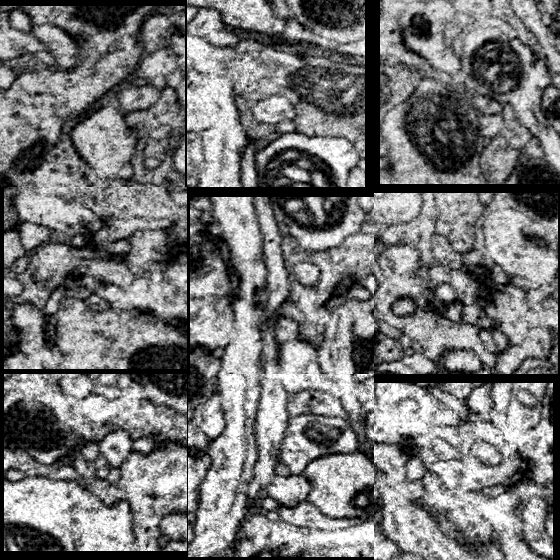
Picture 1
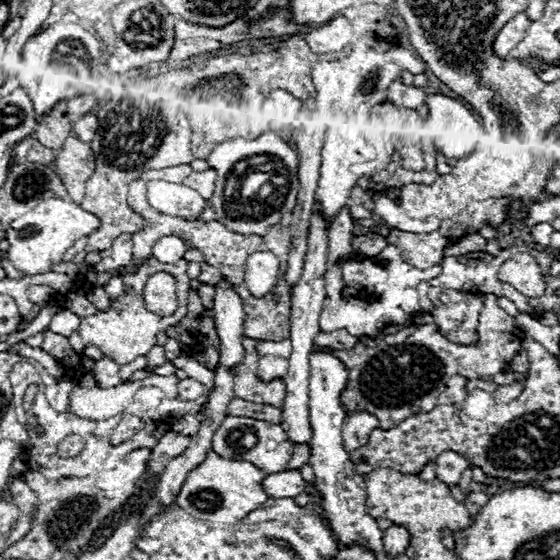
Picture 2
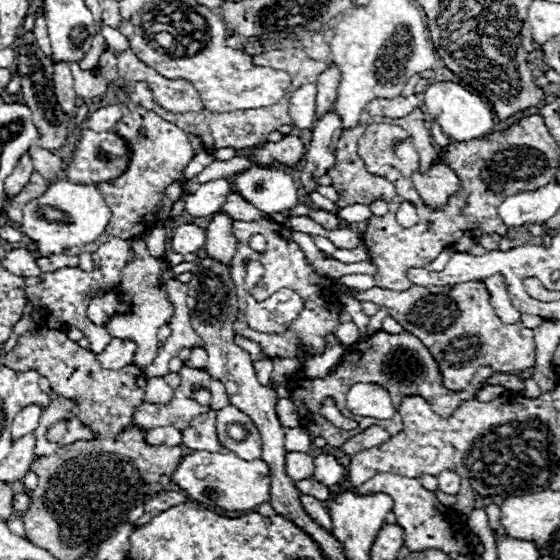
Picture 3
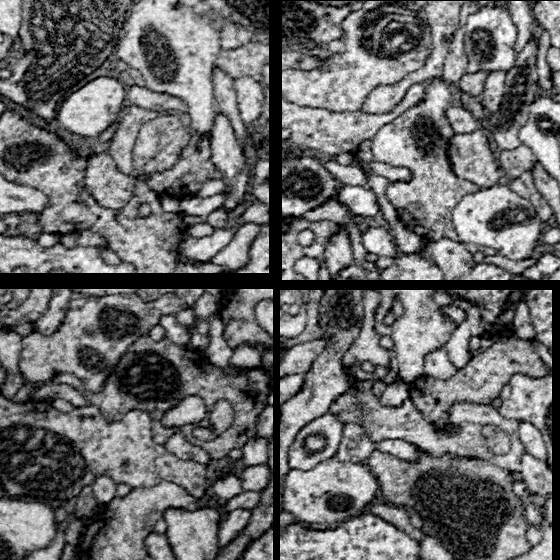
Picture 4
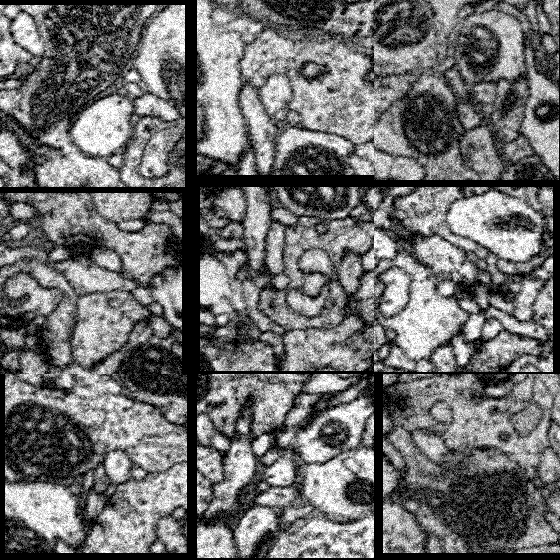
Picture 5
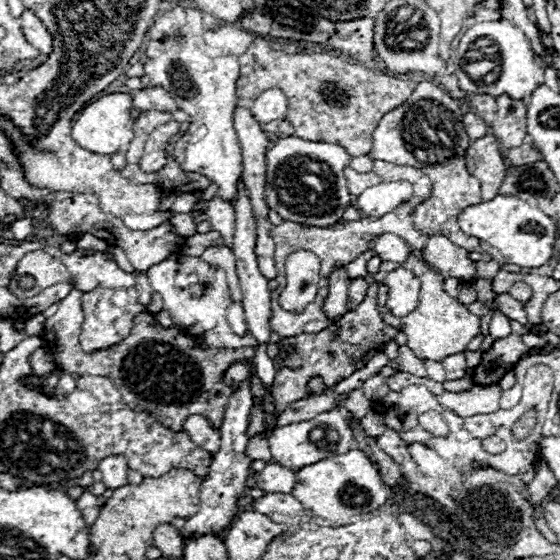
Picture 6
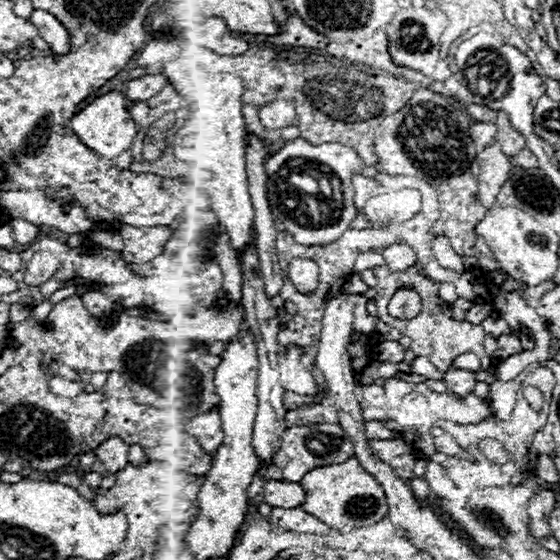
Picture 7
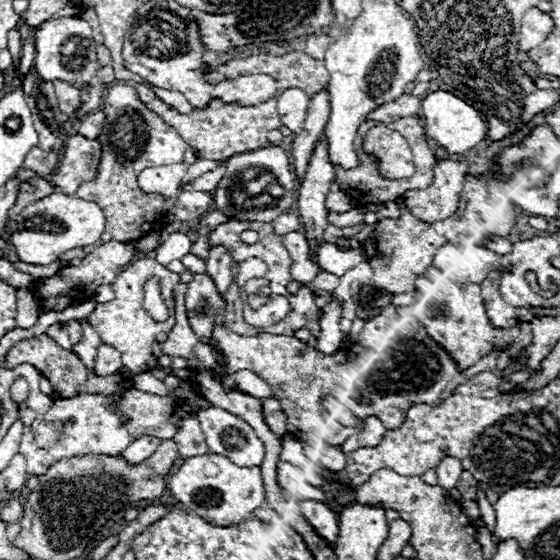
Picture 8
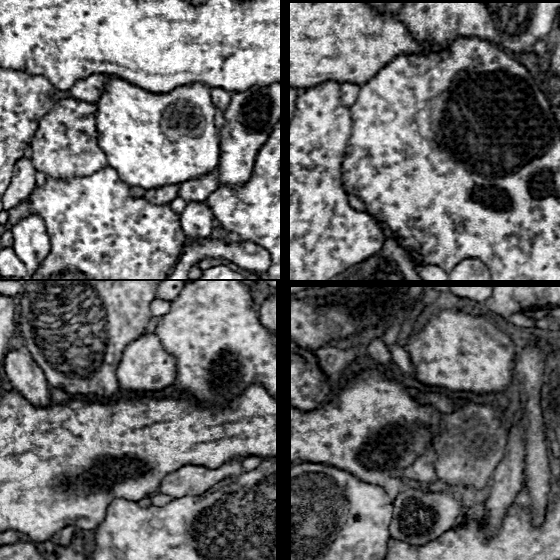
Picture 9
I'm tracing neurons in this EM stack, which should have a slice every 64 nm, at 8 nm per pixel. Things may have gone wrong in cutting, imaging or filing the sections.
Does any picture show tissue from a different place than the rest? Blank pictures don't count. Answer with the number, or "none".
9

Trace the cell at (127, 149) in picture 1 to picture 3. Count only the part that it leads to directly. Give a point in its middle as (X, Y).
(464, 117)

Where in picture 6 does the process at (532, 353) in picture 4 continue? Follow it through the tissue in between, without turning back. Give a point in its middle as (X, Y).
(505, 351)

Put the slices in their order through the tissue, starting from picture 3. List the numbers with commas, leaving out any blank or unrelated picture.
3, 4, 8, 5, 6, 2, 7, 1

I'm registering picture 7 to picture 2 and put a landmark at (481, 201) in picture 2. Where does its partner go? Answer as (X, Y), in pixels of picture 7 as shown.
(83, 193)

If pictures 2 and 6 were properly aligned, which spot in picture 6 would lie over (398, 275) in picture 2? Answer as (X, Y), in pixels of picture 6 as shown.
(166, 274)

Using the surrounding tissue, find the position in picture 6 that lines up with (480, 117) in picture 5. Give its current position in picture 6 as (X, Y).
(481, 124)

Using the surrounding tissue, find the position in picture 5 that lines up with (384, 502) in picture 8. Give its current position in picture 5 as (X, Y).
(182, 498)

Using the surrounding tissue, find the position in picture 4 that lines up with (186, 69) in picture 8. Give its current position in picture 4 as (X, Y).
(371, 66)

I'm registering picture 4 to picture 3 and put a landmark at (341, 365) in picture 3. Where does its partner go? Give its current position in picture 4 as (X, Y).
(210, 374)

